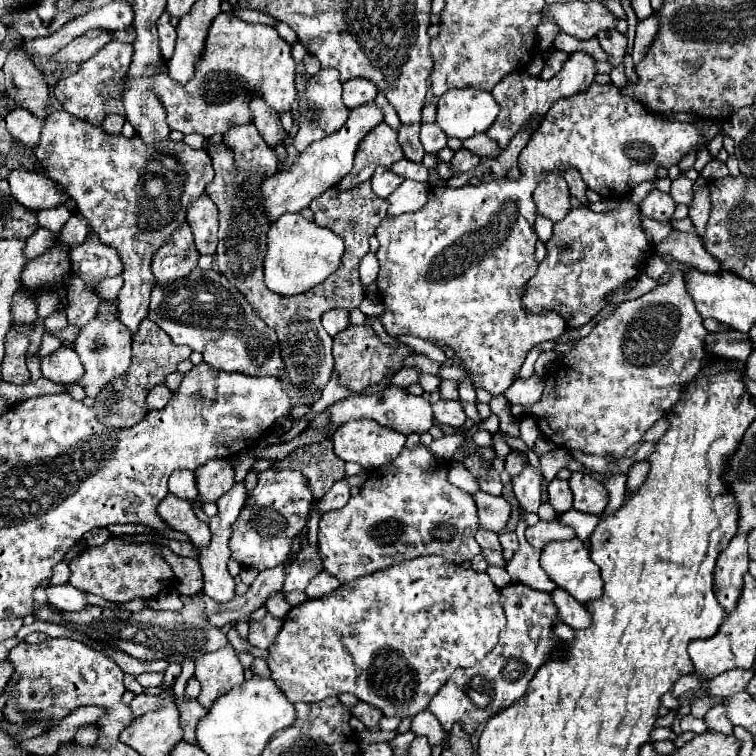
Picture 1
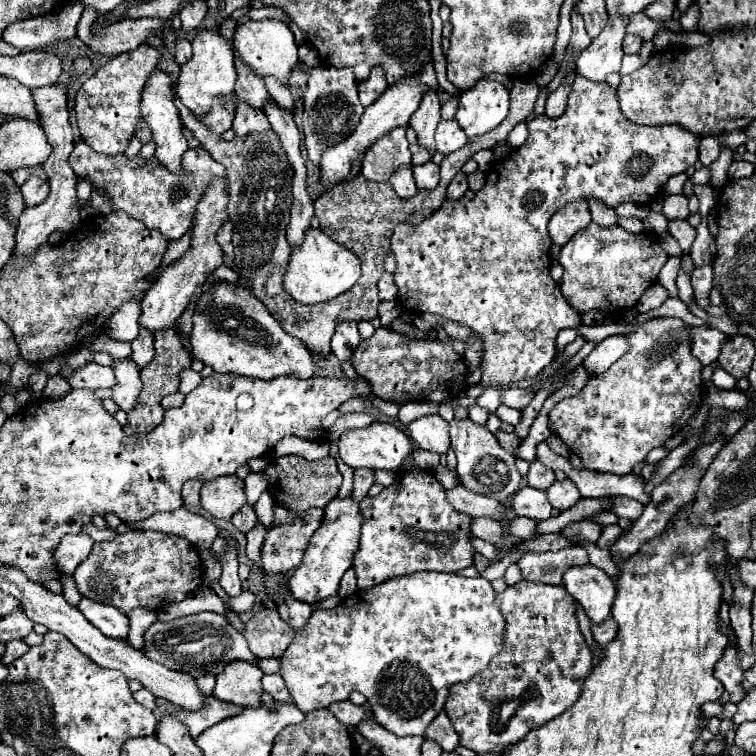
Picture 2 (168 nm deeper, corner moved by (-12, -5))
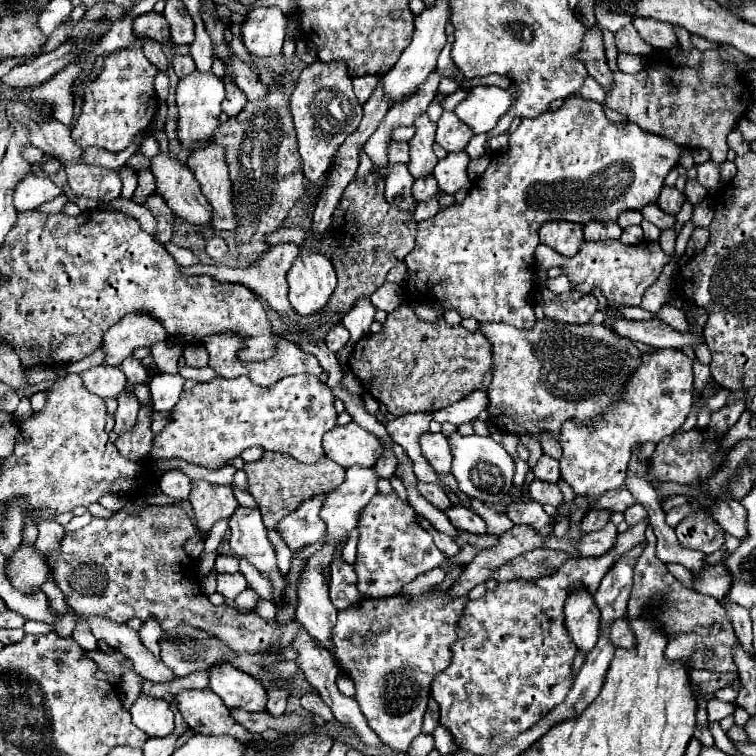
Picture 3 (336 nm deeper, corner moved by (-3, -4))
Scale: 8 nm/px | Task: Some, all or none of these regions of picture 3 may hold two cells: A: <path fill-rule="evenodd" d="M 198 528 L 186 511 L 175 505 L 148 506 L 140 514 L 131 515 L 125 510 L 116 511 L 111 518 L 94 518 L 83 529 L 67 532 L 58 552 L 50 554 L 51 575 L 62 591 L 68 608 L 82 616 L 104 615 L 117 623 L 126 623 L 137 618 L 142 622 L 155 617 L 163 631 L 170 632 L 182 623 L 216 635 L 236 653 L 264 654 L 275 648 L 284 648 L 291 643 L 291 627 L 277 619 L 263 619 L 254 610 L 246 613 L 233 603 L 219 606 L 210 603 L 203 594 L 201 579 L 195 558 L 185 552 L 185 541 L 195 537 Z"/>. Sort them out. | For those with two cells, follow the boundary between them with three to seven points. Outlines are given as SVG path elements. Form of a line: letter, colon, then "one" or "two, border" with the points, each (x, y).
A: one

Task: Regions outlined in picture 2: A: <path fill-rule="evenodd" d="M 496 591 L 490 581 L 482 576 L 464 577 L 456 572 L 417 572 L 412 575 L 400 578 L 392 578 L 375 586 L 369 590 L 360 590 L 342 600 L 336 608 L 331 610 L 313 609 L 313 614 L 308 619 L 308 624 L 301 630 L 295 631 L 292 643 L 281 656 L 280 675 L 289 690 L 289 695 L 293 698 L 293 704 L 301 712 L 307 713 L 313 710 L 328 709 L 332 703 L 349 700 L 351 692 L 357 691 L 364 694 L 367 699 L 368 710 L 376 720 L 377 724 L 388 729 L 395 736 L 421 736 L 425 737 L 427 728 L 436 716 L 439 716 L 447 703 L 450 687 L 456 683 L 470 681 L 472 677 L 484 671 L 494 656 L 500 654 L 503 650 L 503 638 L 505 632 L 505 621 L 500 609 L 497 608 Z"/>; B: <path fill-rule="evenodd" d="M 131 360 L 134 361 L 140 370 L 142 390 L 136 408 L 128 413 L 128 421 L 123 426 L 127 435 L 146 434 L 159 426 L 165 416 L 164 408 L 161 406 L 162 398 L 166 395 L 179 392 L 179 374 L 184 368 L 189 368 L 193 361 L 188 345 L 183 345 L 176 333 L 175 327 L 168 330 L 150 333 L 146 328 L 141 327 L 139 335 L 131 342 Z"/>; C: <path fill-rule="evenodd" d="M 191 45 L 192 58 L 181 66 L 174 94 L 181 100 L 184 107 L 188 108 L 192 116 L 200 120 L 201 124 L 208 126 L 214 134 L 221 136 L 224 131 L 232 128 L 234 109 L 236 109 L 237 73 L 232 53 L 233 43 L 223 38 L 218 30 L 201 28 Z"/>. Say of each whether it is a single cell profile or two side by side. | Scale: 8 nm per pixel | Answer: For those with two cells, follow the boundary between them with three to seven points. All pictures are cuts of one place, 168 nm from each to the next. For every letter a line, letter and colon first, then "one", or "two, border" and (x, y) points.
A: one
B: two, border (153, 333), (154, 355), (141, 369)
C: two, border (234, 93), (226, 97), (218, 97), (212, 103), (210, 109), (199, 119)

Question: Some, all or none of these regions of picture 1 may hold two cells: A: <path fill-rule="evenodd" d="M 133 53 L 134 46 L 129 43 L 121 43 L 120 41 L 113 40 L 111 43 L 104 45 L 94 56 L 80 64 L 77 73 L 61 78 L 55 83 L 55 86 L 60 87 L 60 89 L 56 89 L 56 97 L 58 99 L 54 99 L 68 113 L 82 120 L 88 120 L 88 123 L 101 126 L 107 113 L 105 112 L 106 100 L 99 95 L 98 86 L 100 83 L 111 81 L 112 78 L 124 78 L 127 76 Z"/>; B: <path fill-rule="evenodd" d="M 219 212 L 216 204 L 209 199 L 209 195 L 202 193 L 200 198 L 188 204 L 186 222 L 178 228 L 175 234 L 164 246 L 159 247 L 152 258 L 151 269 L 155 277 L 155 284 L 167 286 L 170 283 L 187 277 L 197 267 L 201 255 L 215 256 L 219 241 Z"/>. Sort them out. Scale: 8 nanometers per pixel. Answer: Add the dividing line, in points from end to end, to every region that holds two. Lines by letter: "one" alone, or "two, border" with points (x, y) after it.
A: one
B: two, border (186, 221), (193, 234), (193, 241), (200, 255)

